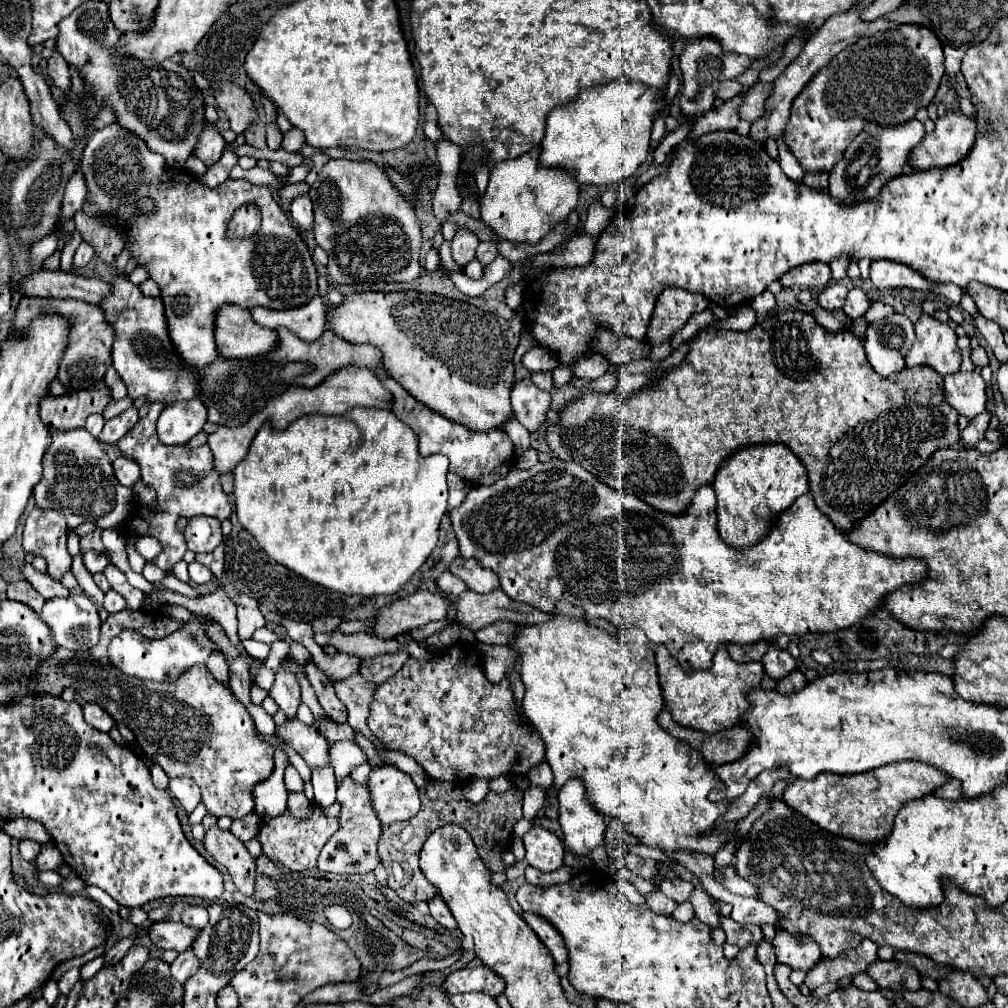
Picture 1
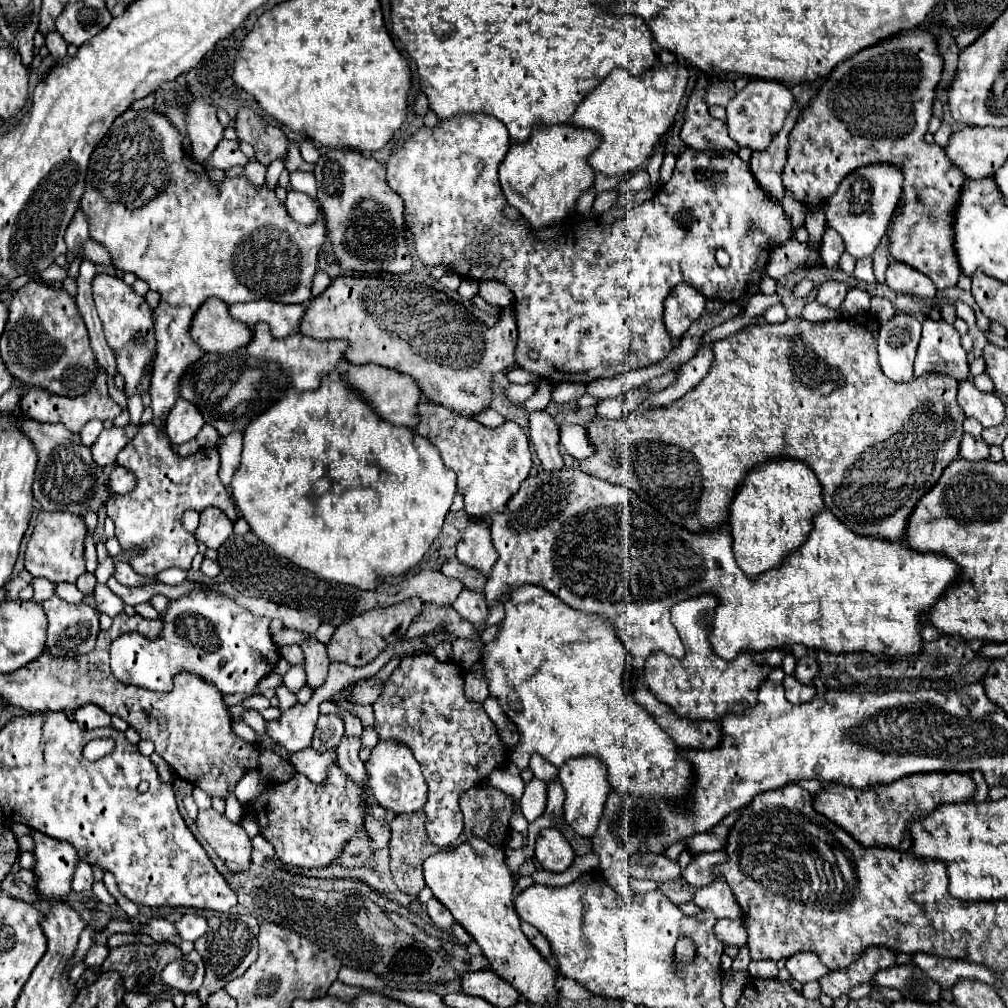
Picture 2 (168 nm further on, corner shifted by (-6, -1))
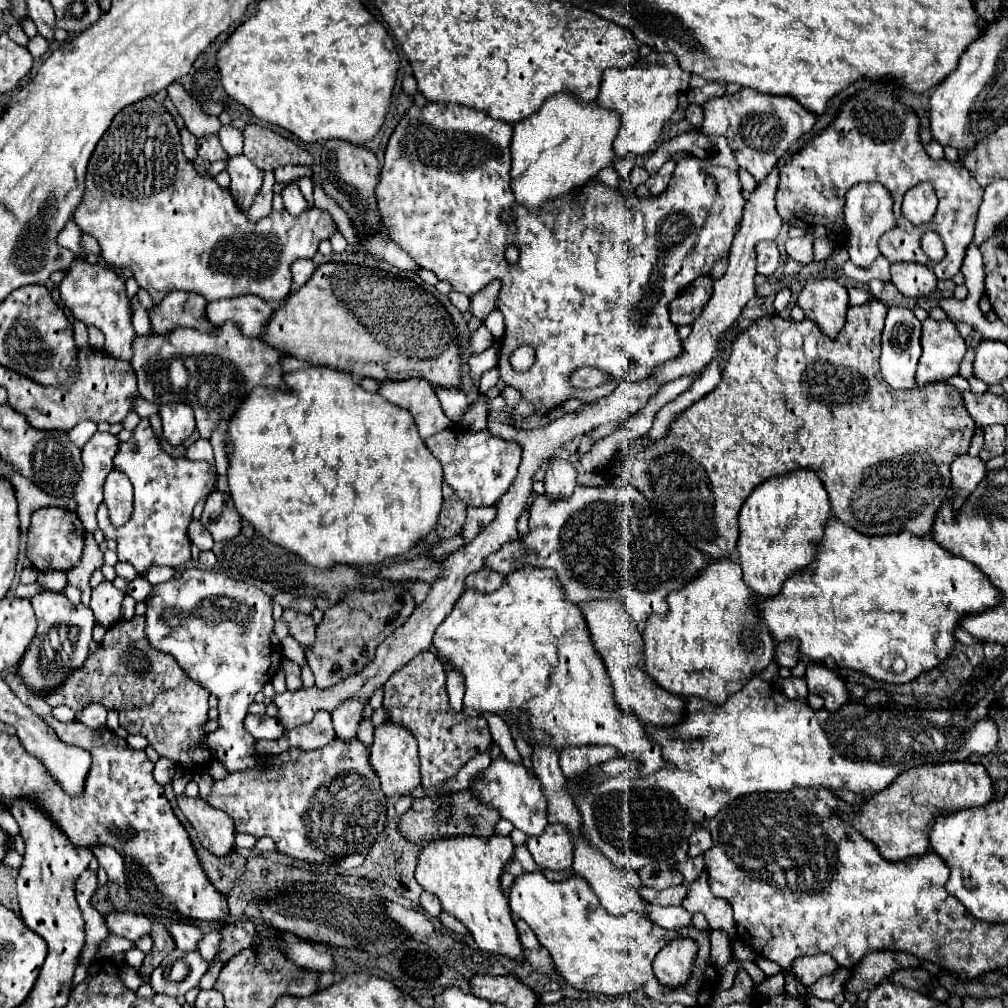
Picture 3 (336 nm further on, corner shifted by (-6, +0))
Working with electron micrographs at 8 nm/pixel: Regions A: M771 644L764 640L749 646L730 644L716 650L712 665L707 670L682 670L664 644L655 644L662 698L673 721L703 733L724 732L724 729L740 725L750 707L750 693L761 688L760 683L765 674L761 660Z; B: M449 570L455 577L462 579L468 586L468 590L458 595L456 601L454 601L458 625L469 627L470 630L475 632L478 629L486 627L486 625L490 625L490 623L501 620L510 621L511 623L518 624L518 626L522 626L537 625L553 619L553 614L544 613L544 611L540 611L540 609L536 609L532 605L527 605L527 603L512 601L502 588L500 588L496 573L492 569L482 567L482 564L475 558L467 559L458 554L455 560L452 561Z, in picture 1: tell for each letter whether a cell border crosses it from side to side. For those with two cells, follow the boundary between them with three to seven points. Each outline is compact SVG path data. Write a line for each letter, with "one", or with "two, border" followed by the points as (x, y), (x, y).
A: two, border (726, 648), (729, 655), (737, 662), (760, 662)
B: two, border (499, 588), (494, 588), (486, 593), (468, 590)

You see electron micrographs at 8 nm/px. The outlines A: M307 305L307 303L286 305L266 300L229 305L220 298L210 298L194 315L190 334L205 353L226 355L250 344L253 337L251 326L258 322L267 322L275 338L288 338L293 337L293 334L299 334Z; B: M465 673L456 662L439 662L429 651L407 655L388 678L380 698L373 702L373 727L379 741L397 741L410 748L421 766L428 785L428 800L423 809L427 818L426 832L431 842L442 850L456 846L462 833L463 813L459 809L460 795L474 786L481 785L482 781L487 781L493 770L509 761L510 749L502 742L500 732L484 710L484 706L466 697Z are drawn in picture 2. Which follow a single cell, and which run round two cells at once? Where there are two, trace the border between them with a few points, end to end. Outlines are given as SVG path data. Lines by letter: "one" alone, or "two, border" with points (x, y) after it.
A: two, border (229, 305), (229, 313), (250, 327)
B: one

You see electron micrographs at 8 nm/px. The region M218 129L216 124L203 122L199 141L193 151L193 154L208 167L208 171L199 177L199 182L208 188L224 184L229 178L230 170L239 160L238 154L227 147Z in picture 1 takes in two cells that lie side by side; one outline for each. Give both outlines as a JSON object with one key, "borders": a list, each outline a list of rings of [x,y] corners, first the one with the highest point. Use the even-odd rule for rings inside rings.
{"borders":[[[[203,122],[203,129],[200,131],[199,141],[196,143],[194,155],[201,159],[205,165],[210,166],[216,164],[216,161],[222,156],[227,143],[224,142],[223,135],[216,127],[216,124]]],[[[225,147],[222,156],[216,161],[216,164],[210,166],[208,171],[199,177],[201,184],[207,185],[208,188],[216,188],[228,180],[230,170],[238,164],[239,156],[229,147]]]]}

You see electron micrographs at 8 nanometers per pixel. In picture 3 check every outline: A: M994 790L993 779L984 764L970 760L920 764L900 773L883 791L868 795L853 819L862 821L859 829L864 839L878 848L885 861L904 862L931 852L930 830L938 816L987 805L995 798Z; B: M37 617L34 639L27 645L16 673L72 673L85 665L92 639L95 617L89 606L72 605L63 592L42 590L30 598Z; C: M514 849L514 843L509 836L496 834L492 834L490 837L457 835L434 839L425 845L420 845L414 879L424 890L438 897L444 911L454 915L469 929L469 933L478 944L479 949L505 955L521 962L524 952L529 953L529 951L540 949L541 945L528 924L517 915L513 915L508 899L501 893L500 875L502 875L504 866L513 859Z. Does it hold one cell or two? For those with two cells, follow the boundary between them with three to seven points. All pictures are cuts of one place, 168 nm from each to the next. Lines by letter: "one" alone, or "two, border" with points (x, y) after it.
A: one
B: one
C: two, border (513, 915), (511, 919), (524, 951)

